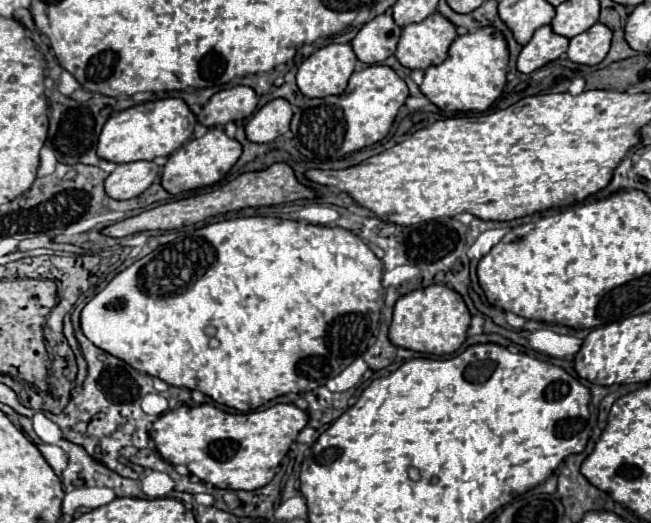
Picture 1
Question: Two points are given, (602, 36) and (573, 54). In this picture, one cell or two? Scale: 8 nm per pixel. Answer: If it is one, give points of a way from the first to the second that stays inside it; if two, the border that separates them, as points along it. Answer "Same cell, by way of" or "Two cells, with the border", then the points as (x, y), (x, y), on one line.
Same cell, by way of (581, 56)

